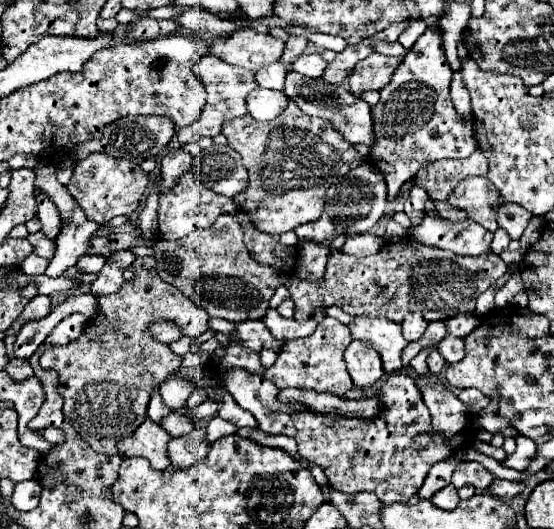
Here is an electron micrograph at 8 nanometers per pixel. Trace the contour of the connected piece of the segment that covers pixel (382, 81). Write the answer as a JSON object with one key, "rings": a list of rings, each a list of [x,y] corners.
{"rings":[[[372,52],[368,58],[354,66],[354,72],[348,80],[350,92],[360,96],[366,90],[380,90],[386,86],[394,70],[404,62],[404,56],[382,56]]]}

